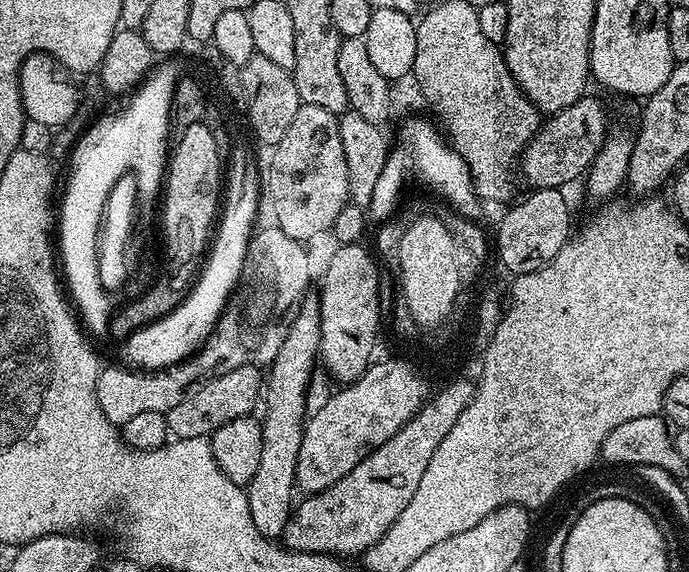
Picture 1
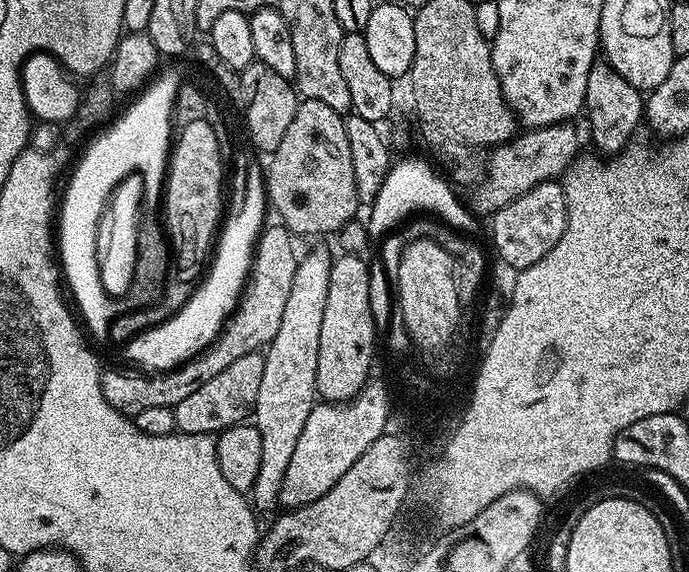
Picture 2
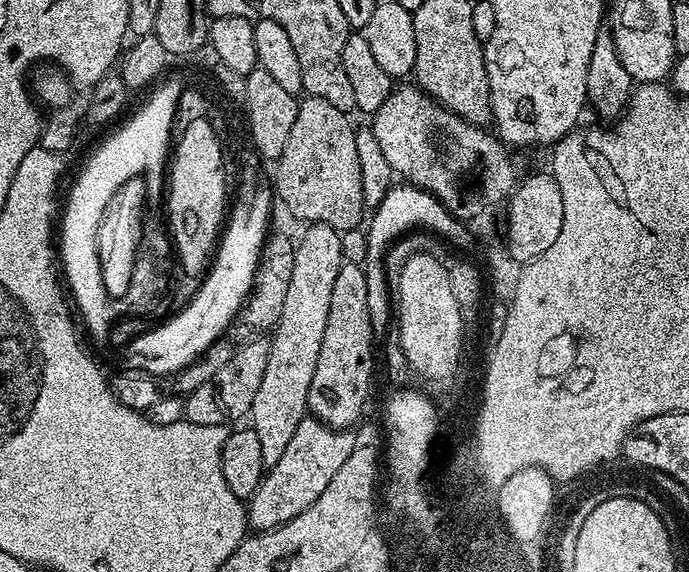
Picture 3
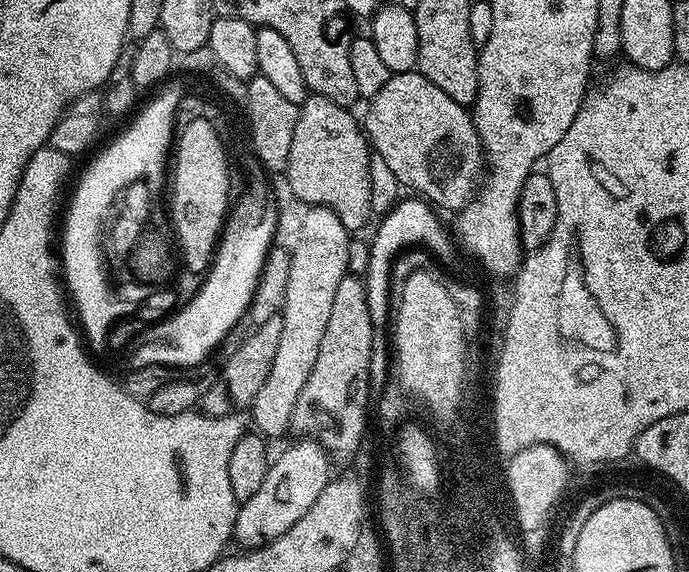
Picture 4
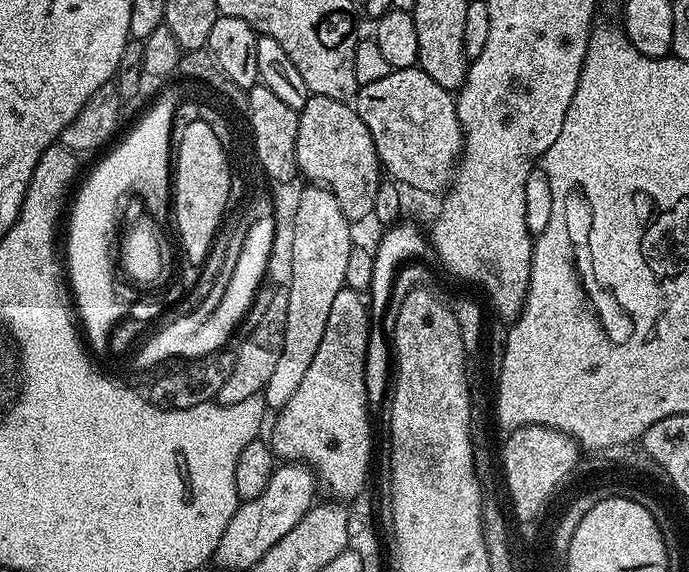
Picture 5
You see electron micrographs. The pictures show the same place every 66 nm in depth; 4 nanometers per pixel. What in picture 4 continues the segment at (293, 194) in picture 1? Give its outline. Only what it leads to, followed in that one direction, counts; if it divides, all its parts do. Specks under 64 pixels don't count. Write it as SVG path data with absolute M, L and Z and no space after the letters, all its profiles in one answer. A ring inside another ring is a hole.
M315 94L309 95L299 105L299 110L286 169L288 188L304 206L334 210L349 233L359 233L356 231L373 219L370 206L370 158L373 153L361 121L355 120L349 109L338 106L338 102Z

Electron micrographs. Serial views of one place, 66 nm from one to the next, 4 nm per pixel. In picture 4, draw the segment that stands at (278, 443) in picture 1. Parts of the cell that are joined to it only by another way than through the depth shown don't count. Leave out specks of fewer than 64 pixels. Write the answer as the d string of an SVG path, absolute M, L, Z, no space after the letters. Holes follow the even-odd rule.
M309 207L300 220L300 233L296 245L291 245L292 261L290 278L286 282L286 298L282 309L282 339L278 341L278 355L270 366L270 374L262 390L252 400L250 413L256 423L255 431L265 438L280 436L289 431L294 402L302 394L302 386L318 362L318 346L322 346L322 334L326 334L326 322L330 322L330 310L334 307L334 293L338 282L349 275L348 241L350 233L346 226L329 208Z

